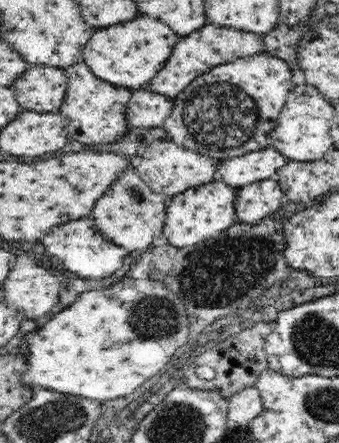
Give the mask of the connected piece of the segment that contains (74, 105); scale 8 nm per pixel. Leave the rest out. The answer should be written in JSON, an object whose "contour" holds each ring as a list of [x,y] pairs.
{"contour":[[[87,64],[69,65],[65,100],[59,108],[63,120],[67,120],[69,136],[85,144],[119,141],[130,129],[126,124],[123,110],[131,92],[133,91],[127,90],[124,86],[113,86],[111,82],[97,78]]]}

